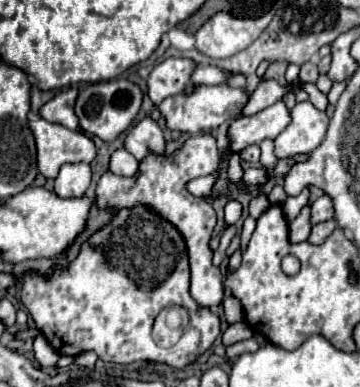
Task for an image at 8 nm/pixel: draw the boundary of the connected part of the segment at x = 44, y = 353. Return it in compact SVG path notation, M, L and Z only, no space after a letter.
M37 335L33 339L33 353L35 353L35 359L41 367L49 367L49 365L55 365L57 359L59 359L59 353L53 353L53 347L45 341L43 335Z

